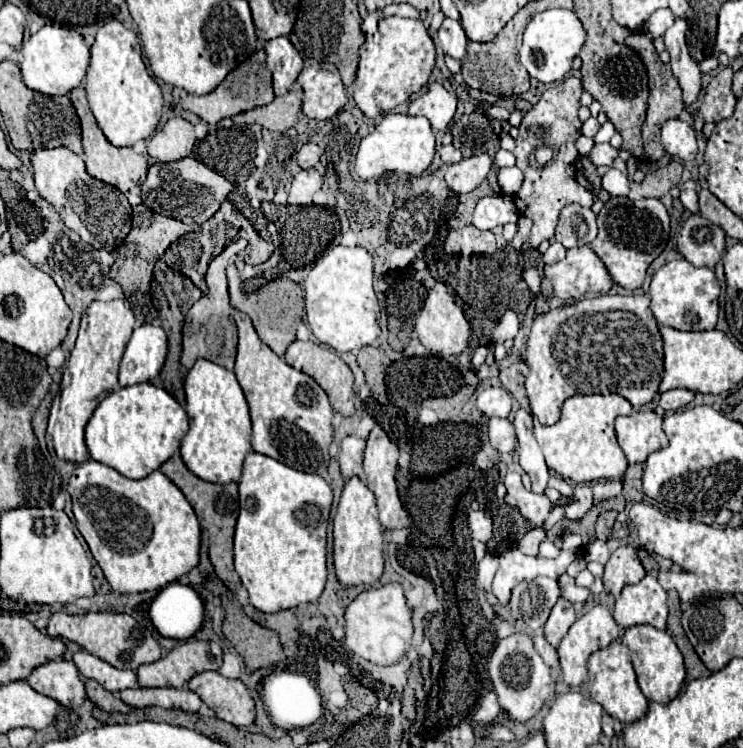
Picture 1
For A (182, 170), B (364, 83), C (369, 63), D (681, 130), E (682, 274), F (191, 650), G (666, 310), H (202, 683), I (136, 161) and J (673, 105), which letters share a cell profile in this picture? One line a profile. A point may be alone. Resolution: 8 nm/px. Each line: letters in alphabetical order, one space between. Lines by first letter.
A
B C
D
E G
F
H
I
J

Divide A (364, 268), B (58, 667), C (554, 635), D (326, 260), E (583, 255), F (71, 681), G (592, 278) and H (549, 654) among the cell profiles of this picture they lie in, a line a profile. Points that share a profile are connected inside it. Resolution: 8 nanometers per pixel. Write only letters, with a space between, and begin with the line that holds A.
A D
B F
C
E G
H

